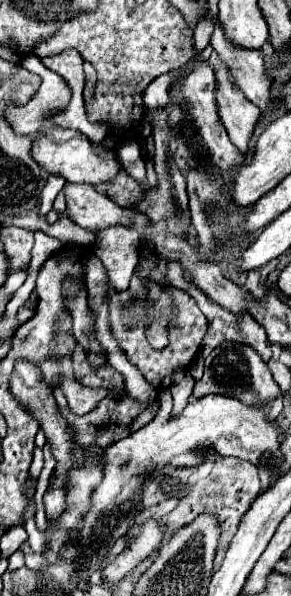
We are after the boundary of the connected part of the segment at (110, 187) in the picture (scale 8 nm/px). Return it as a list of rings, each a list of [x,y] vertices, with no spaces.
[[[122,171],[114,181],[96,185],[94,189],[108,195],[120,207],[130,207],[130,205],[134,205],[134,203],[138,203],[142,199],[142,193],[144,193],[146,187],[136,183],[126,171]]]

